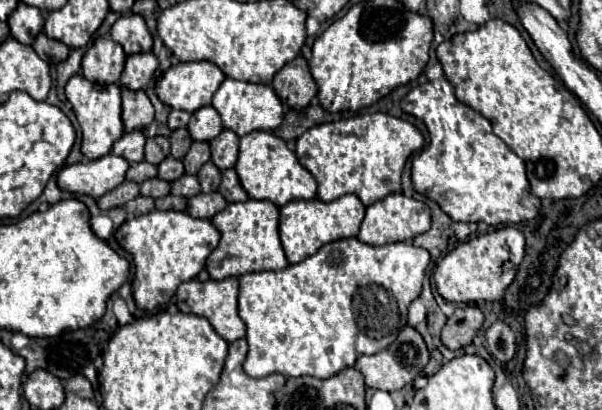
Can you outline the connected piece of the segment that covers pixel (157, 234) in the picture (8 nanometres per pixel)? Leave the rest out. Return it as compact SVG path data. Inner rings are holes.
M150 211L146 215L132 217L116 229L114 237L134 259L136 273L132 291L136 307L142 311L152 311L158 305L168 303L182 283L194 279L204 269L206 257L220 241L220 233L212 221L194 219L182 211Z

